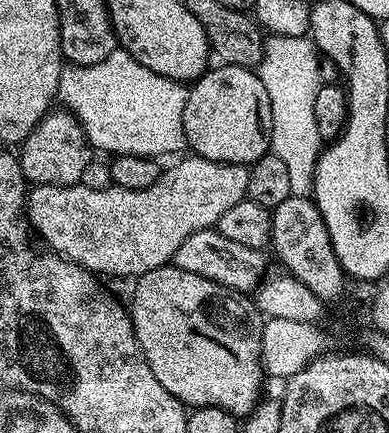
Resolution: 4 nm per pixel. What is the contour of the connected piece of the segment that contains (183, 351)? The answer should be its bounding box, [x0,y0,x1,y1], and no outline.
[128,264,264,416]

